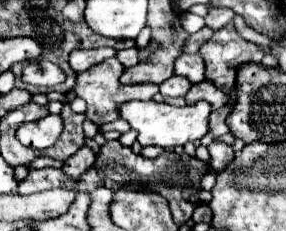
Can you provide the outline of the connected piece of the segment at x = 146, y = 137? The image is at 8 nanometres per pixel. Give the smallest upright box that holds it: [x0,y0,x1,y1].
[120,101,212,147]

